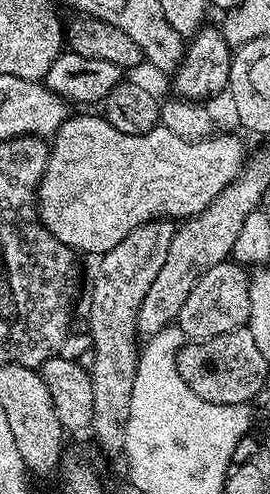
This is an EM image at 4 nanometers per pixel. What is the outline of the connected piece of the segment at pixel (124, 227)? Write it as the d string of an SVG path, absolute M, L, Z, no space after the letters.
M72 114L53 136L51 156L37 188L39 221L72 251L101 257L151 219L192 219L238 177L245 164L242 141L235 135L219 134L185 141L185 137L177 137L177 133L169 133L167 127L160 125L144 135L130 135L113 129L102 114Z

